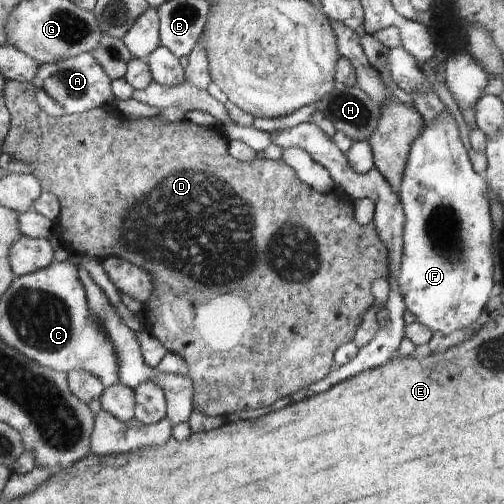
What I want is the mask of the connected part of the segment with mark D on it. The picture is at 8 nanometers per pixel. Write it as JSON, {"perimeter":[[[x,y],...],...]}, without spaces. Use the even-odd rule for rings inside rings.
{"perimeter":[[[6,81],[4,85],[4,100],[6,108],[9,110],[11,124],[8,134],[1,146],[1,152],[18,158],[28,166],[27,174],[32,174],[41,182],[41,190],[50,194],[54,194],[59,200],[60,216],[53,222],[53,234],[58,240],[66,246],[69,252],[90,255],[102,261],[105,258],[116,256],[130,264],[146,270],[152,276],[154,282],[154,294],[150,296],[150,300],[145,302],[146,308],[152,312],[148,318],[150,324],[150,333],[157,338],[167,352],[173,352],[182,356],[188,365],[186,376],[192,380],[192,404],[193,408],[204,412],[206,416],[226,416],[245,409],[258,409],[270,406],[281,398],[292,396],[295,392],[302,390],[303,387],[310,386],[318,380],[322,380],[330,371],[334,369],[334,352],[342,346],[342,344],[352,342],[355,332],[362,324],[364,314],[373,306],[374,297],[370,290],[375,279],[383,278],[388,275],[388,248],[386,244],[382,244],[374,221],[366,226],[360,226],[354,218],[353,198],[345,194],[343,190],[328,192],[328,194],[320,194],[311,186],[306,186],[300,181],[293,168],[290,168],[283,160],[272,159],[254,159],[251,162],[236,160],[228,152],[228,138],[224,129],[208,128],[208,126],[198,126],[194,122],[181,120],[174,124],[162,124],[160,118],[142,117],[142,118],[123,118],[116,110],[110,107],[94,108],[88,112],[72,114],[70,116],[52,117],[44,112],[35,98],[35,86],[29,82]],[[168,290],[190,290],[186,294],[190,294],[188,298],[196,300],[194,306],[206,304],[212,298],[224,296],[224,294],[234,294],[246,300],[246,304],[250,306],[250,326],[244,326],[244,332],[238,334],[234,340],[226,340],[226,336],[234,336],[230,334],[232,326],[238,326],[236,322],[216,322],[216,346],[210,348],[206,344],[206,340],[200,336],[198,328],[190,324],[190,320],[182,320],[182,318],[170,318],[170,310],[168,310],[168,322],[170,326],[166,328],[164,322],[164,306],[178,306],[178,310],[182,310],[184,306],[184,298],[180,300],[180,304],[168,302],[166,304],[166,292]]]}

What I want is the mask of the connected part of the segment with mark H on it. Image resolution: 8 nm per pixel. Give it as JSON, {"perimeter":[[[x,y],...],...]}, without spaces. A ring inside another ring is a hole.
{"perimeter":[[[335,81],[334,90],[315,105],[316,111],[323,112],[324,118],[353,142],[368,141],[378,126],[379,104],[357,86],[348,88]]]}

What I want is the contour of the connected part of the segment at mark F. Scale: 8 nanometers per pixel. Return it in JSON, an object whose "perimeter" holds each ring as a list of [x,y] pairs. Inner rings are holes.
{"perimeter":[[[448,109],[436,118],[436,122],[425,124],[422,134],[412,142],[398,196],[406,216],[404,250],[397,278],[405,307],[432,333],[440,332],[445,337],[458,330],[471,330],[484,320],[484,306],[494,288],[490,214],[493,195],[483,175],[474,172],[468,150],[460,139],[458,124]]]}

